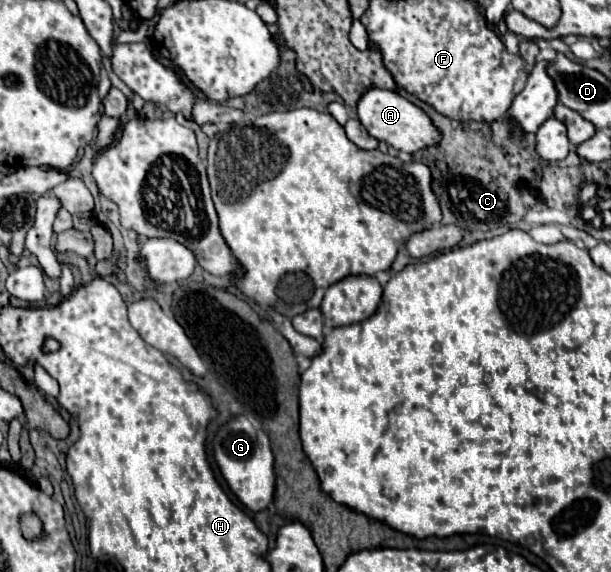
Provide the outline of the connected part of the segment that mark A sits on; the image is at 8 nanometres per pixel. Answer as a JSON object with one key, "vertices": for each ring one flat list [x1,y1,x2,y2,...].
{"vertices":[[376,87,368,89,356,103,356,115,358,115,358,121,366,127,366,131,374,139,386,141,388,145,404,153,414,153,420,147,428,147,428,143,436,143,436,139,440,139,440,131,432,127,432,121,428,119,428,115,424,115,420,107,416,107,414,103,410,103,408,99,404,99,394,91,384,91]]}

